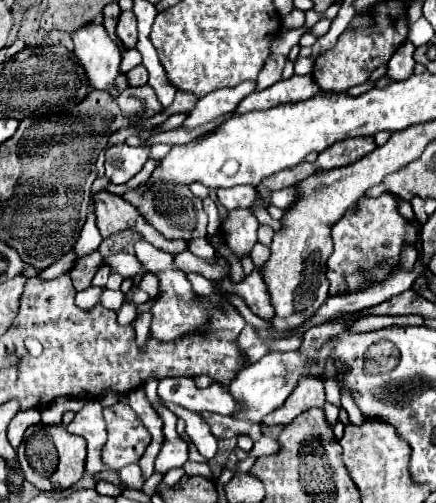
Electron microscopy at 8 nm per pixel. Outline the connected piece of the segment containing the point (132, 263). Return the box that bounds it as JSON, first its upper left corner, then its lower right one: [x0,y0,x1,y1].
[104,252,140,278]

